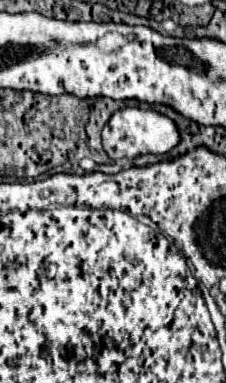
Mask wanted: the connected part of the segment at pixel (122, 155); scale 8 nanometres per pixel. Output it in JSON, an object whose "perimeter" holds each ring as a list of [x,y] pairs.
{"perimeter":[[[130,107],[120,109],[108,119],[108,123],[102,131],[102,145],[112,161],[134,159],[134,157],[146,155],[146,153],[164,155],[164,153],[172,151],[178,143],[180,143],[180,133],[178,133],[176,123],[170,117],[166,117],[154,109],[130,109]]]}

